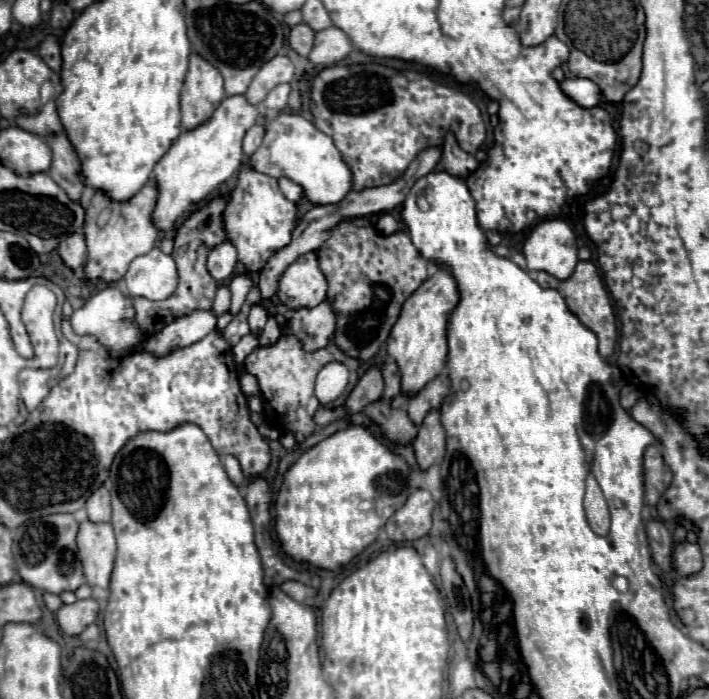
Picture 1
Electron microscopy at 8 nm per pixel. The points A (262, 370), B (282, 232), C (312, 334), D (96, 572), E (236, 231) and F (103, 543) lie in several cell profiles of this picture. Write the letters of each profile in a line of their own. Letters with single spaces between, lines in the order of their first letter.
A
B E
C
D F

